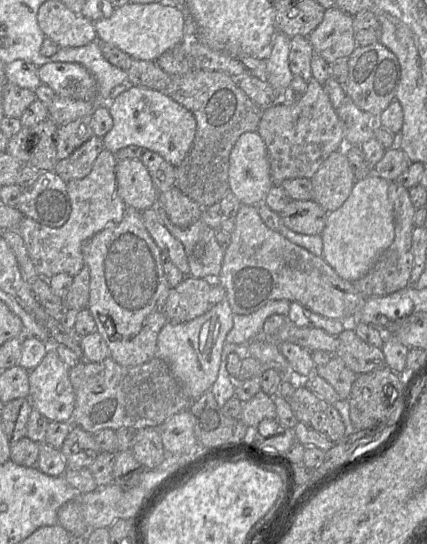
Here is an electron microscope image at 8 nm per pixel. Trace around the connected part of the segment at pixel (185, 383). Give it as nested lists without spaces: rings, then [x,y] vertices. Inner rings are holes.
[[[227,297],[204,314],[184,323],[167,321],[157,337],[155,357],[169,365],[174,377],[190,400],[210,390],[217,379],[226,336],[233,326],[233,311]]]

